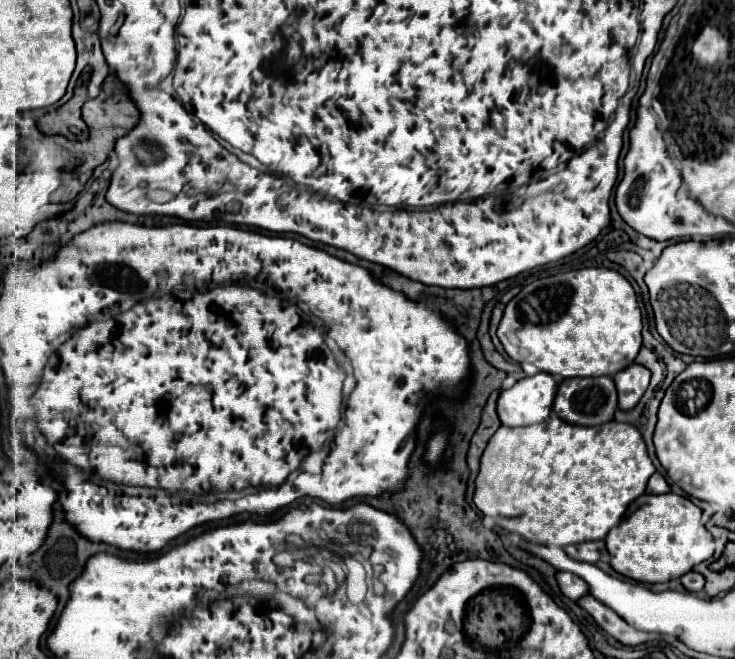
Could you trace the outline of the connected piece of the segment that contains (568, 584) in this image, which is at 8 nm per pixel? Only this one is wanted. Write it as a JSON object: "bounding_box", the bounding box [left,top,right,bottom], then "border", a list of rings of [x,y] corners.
{"bounding_box":[555,572,589,600],"border":[[[557,572],[555,580],[557,580],[557,586],[561,588],[561,592],[571,600],[577,600],[577,598],[585,596],[587,590],[589,590],[587,584],[571,572]]]}

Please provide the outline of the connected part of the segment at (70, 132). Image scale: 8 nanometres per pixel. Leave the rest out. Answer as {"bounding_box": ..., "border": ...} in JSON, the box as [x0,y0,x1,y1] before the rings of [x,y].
{"bounding_box":[37,94,89,142],"border":[[[85,94],[73,96],[67,104],[42,116],[37,121],[38,129],[47,135],[61,134],[73,142],[89,138],[89,128],[81,118],[81,106],[87,100]]]}

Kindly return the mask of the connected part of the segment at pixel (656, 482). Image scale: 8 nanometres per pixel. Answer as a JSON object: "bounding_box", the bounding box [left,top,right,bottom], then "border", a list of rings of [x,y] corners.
{"bounding_box":[645,472,669,494],"border":[[[655,472],[655,474],[649,478],[645,492],[647,492],[647,494],[665,494],[665,492],[669,492],[669,484],[665,482],[665,478],[663,478],[659,472]]]}

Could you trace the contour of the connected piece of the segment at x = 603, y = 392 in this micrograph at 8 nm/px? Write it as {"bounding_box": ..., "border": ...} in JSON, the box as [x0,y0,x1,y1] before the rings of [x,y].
{"bounding_box":[553,376,617,426],"border":[[[599,376],[599,378],[569,378],[563,380],[555,402],[553,402],[555,414],[569,422],[569,424],[579,424],[579,426],[599,426],[605,422],[613,420],[613,414],[617,410],[617,390],[615,382],[609,376]]]}

